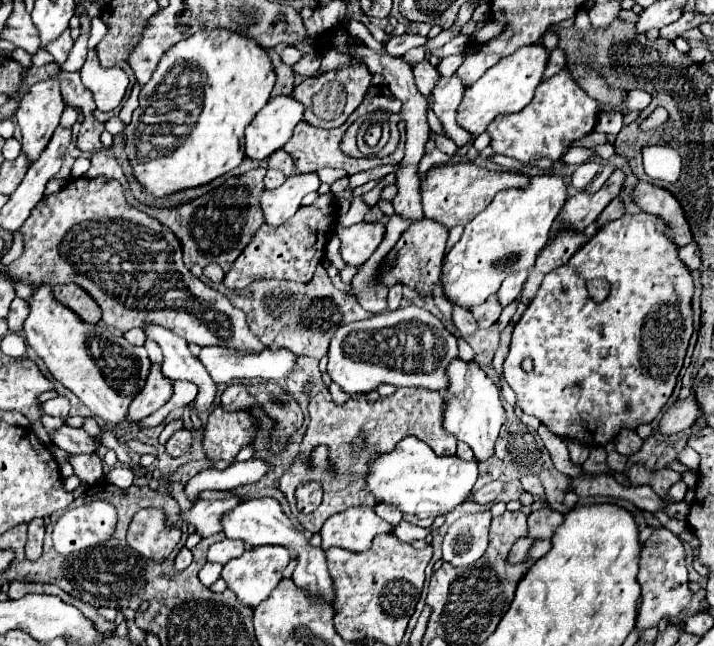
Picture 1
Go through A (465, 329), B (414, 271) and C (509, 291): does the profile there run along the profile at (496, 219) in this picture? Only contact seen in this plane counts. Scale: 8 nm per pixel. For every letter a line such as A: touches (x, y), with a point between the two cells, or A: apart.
A: touches (461, 307)
B: touches (440, 269)
C: touches (507, 276)

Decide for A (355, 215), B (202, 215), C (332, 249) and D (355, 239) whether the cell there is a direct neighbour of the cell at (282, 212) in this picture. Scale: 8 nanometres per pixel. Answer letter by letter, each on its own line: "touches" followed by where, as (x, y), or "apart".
A: apart
B: touches (261, 208)
C: apart
D: apart

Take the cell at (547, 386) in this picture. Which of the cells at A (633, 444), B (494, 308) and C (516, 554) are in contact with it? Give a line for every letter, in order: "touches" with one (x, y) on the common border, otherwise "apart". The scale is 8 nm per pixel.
A: touches (623, 428)
B: apart
C: apart

